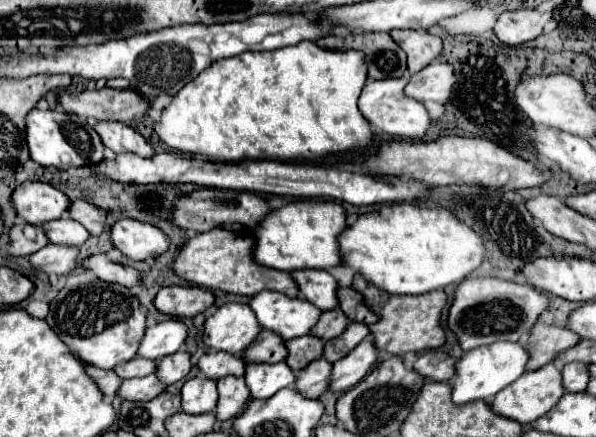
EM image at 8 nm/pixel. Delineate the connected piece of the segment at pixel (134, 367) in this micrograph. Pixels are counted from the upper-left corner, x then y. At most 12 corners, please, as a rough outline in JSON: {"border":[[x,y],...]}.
{"border":[[142,356],[112,368],[120,378],[148,376],[156,370],[154,360]]}

